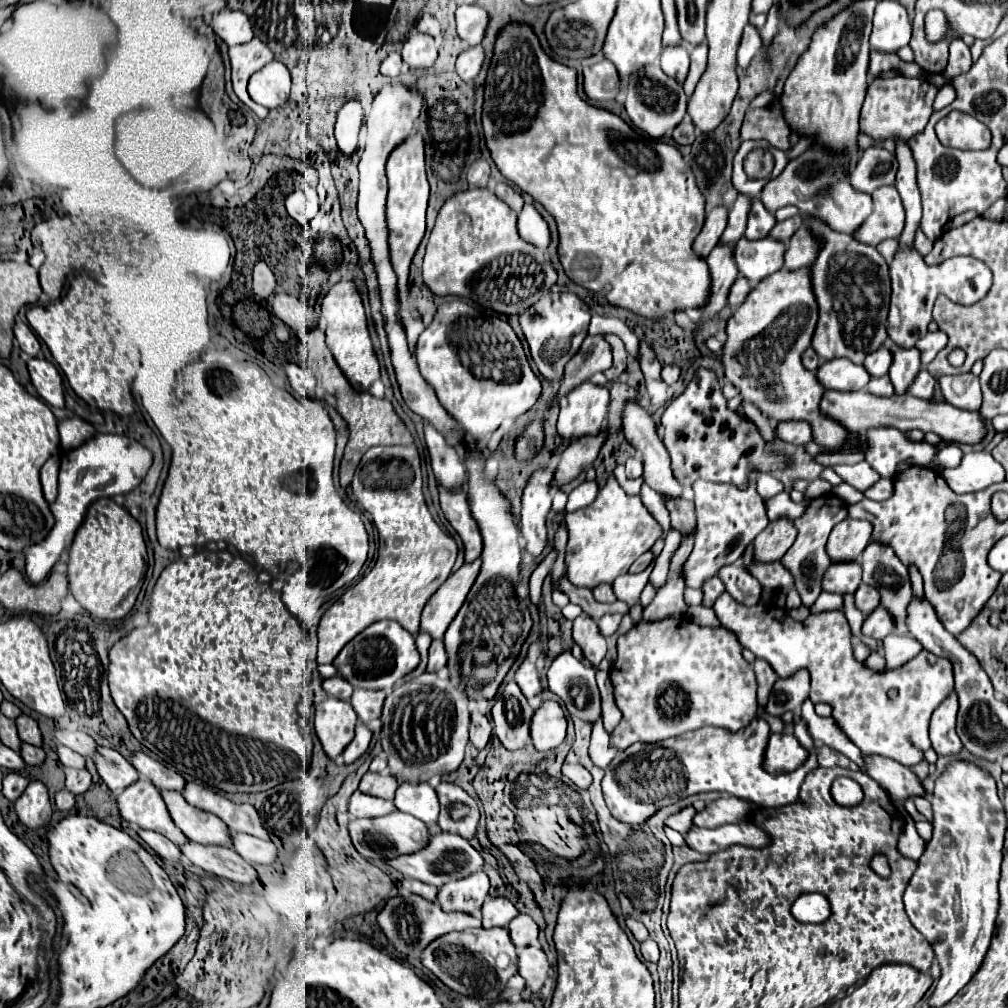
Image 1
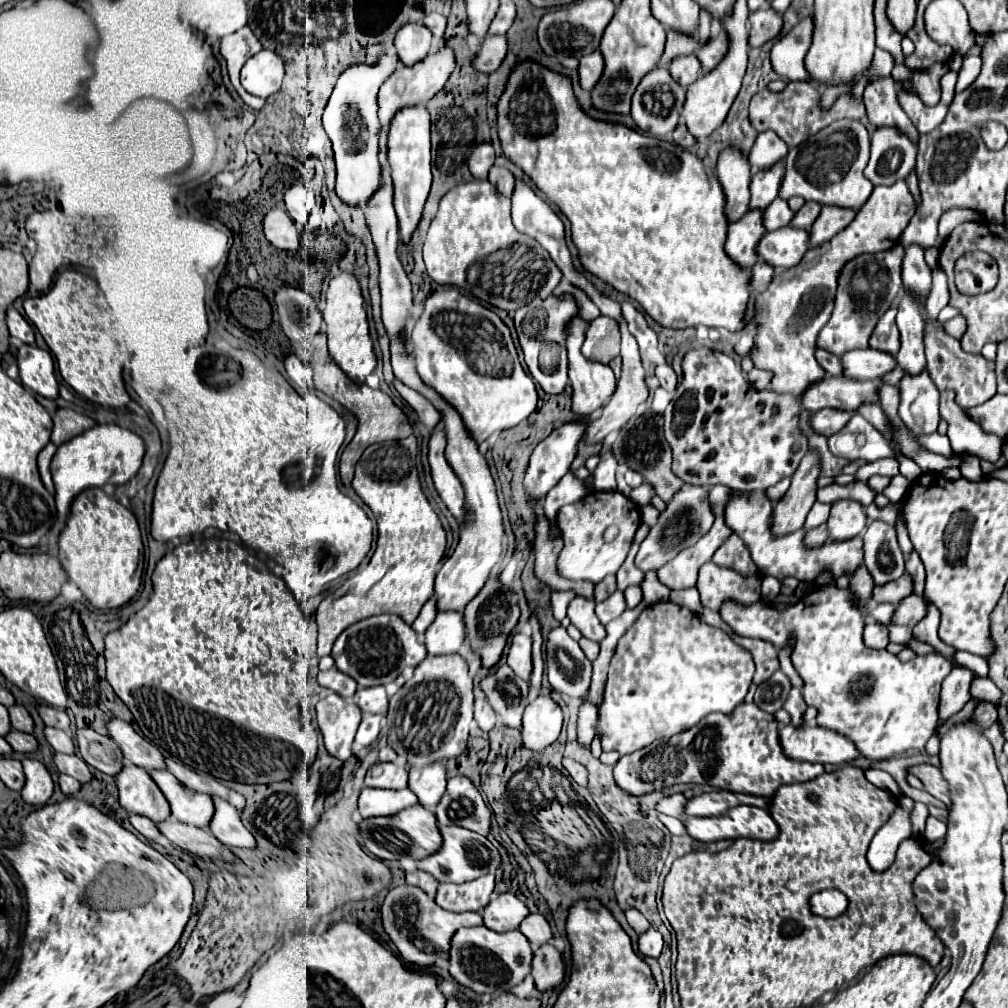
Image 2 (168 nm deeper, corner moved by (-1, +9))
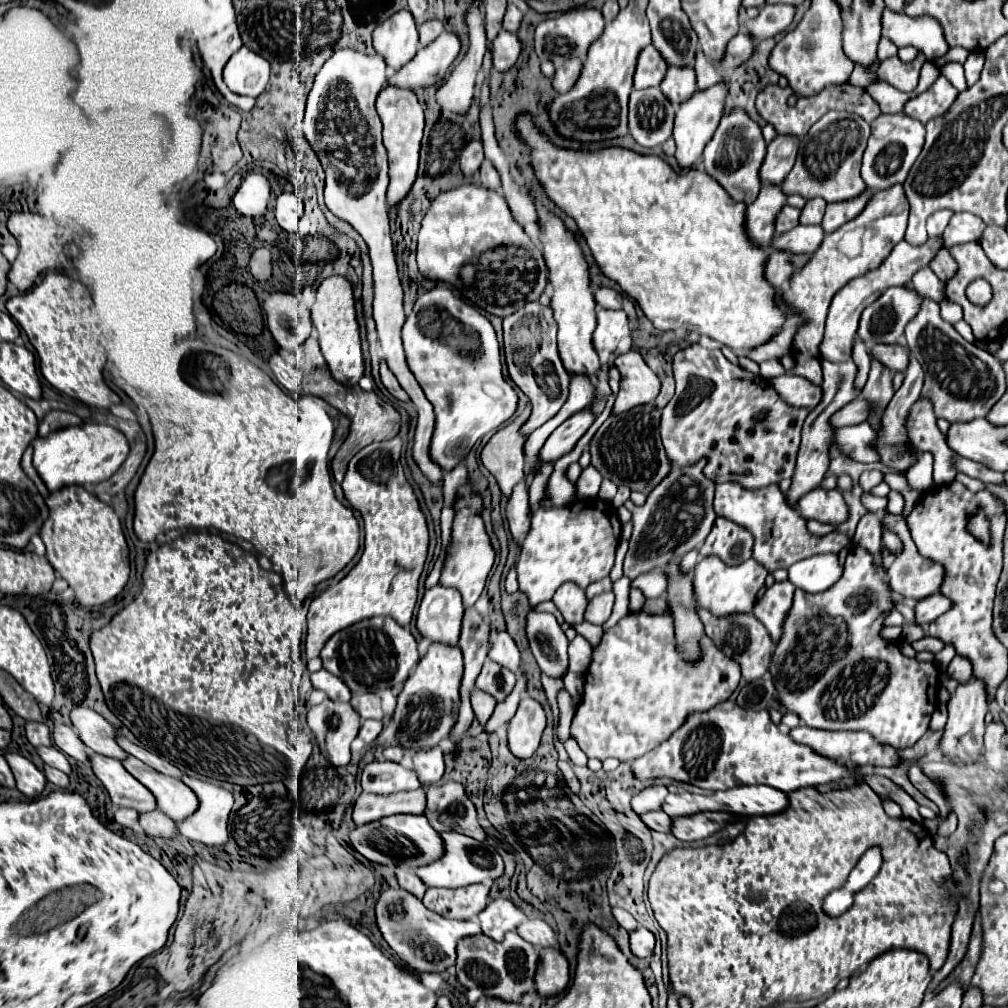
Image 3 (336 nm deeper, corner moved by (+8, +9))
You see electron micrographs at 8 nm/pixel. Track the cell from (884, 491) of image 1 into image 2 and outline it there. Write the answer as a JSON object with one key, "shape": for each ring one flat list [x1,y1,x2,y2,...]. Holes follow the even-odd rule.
{"shape":[[896,475,896,477,892,477,892,479,890,479,888,487,886,487,882,493,884,493,892,503,894,503,894,501,898,501,898,499,904,499,904,497,906,497,908,487,910,487,910,483,908,483,902,475]]}

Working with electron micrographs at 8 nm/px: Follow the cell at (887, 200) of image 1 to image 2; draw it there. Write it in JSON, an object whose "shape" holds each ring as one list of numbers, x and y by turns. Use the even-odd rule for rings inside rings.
{"shape":[[896,181,894,185,888,187,886,185,874,187,870,199,862,205,854,221,844,231,840,231,828,243,808,249,796,267,776,273,768,289,756,295,754,301,756,339,748,355,754,361,756,369,772,373,772,381,768,387,770,391,792,393,794,397,800,399,810,385,824,379,826,371,818,367,818,361,814,359,814,347,820,329,830,319,838,271,842,269,842,263,846,263,846,259,852,259,858,253,874,253,894,247,914,213,916,203,904,181]]}

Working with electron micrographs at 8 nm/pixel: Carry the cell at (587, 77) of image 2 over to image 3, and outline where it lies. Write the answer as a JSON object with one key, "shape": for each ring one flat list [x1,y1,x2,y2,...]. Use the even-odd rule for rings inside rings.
{"shape":[[567,59,557,71,555,71,555,77,553,77,553,89,557,93,567,93,573,83,579,79,579,73,581,73,581,67,583,63,579,59]]}

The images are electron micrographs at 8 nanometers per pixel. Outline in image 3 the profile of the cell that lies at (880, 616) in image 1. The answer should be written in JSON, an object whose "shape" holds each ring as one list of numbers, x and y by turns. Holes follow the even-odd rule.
{"shape":[[937,593,931,595,929,599,921,599,915,607,915,615,917,615,917,623,919,625,929,625,933,623,937,617,941,617,943,613,947,613,953,607,953,601,947,599,945,595]]}

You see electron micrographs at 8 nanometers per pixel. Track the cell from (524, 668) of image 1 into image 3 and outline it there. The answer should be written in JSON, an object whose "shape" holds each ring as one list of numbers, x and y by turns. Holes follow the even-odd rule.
{"shape":[[507,631,497,633,497,637,495,637,495,641,489,649,489,659,493,659,501,667,507,667,513,673,517,673,517,669,519,669,519,649,517,649,515,641,509,637]]}

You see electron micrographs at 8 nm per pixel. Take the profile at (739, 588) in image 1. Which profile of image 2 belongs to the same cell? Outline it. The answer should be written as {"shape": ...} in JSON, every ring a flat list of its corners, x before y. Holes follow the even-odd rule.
{"shape":[[732,535,716,553,712,559,716,565,720,567,728,567,738,571,744,577,752,577,758,573,754,561,750,559,750,553,746,549,746,545,740,541,738,535]]}

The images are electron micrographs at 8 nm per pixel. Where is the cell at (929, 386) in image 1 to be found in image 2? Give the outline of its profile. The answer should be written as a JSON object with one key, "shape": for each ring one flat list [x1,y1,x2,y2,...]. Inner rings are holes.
{"shape":[[954,391,940,393,940,415,948,421,948,437,954,451,970,451,984,461,998,461,1004,439,984,433,954,401]]}

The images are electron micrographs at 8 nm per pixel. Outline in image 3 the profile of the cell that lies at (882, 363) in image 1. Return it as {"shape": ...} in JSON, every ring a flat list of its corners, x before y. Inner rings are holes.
{"shape":[[889,287,875,303,871,303,859,323,857,335,867,345,901,343,905,325,919,313,921,297,913,287]]}

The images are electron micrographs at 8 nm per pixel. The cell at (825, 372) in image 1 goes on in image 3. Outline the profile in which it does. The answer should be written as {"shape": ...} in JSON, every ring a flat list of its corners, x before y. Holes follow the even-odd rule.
{"shape":[[875,345,871,355,879,359,885,367,895,371,905,371,909,365,909,347,903,345]]}

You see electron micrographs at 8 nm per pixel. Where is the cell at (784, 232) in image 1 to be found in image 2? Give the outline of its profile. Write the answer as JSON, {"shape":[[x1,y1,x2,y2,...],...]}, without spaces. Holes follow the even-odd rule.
{"shape":[[804,203,804,207,794,215,794,219,790,221,792,227,800,227,800,229,810,229,810,223,814,223,814,219,818,217,820,205,818,203]]}

